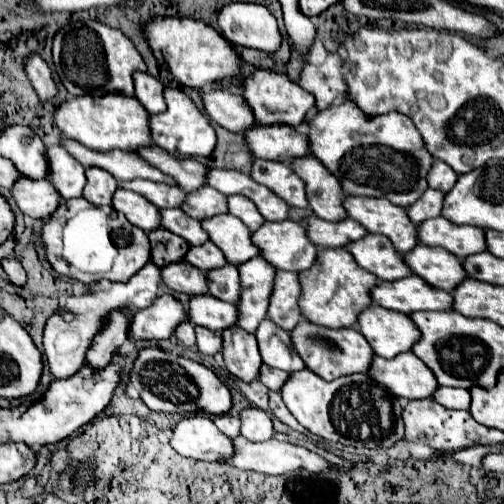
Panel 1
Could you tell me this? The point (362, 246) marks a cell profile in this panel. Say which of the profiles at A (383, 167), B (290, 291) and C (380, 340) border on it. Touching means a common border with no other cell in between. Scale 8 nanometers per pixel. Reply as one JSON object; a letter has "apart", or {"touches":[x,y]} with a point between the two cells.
{"A":"apart","B":"apart","C":"apart"}

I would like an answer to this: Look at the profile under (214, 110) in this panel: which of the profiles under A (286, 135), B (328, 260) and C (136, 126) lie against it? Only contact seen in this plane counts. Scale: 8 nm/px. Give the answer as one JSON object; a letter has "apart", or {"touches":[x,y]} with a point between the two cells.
{"A":{"touches":[248,128]},"B":"apart","C":"apart"}

